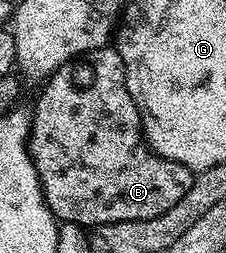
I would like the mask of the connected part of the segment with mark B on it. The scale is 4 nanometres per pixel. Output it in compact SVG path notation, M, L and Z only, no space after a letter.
M70 62L45 80L46 88L39 93L38 104L33 104L32 107L28 144L30 160L42 183L42 196L46 198L54 218L63 223L77 223L83 229L94 229L104 223L140 221L160 217L160 213L168 213L168 209L172 209L172 205L176 205L176 201L180 201L180 197L188 193L195 172L183 163L168 161L150 150L142 134L142 115L137 103L108 107L110 113L106 113L106 119L100 115L92 115L96 105L90 105L88 95L80 95L76 93L76 89L72 89L72 85L68 85L68 71Z

